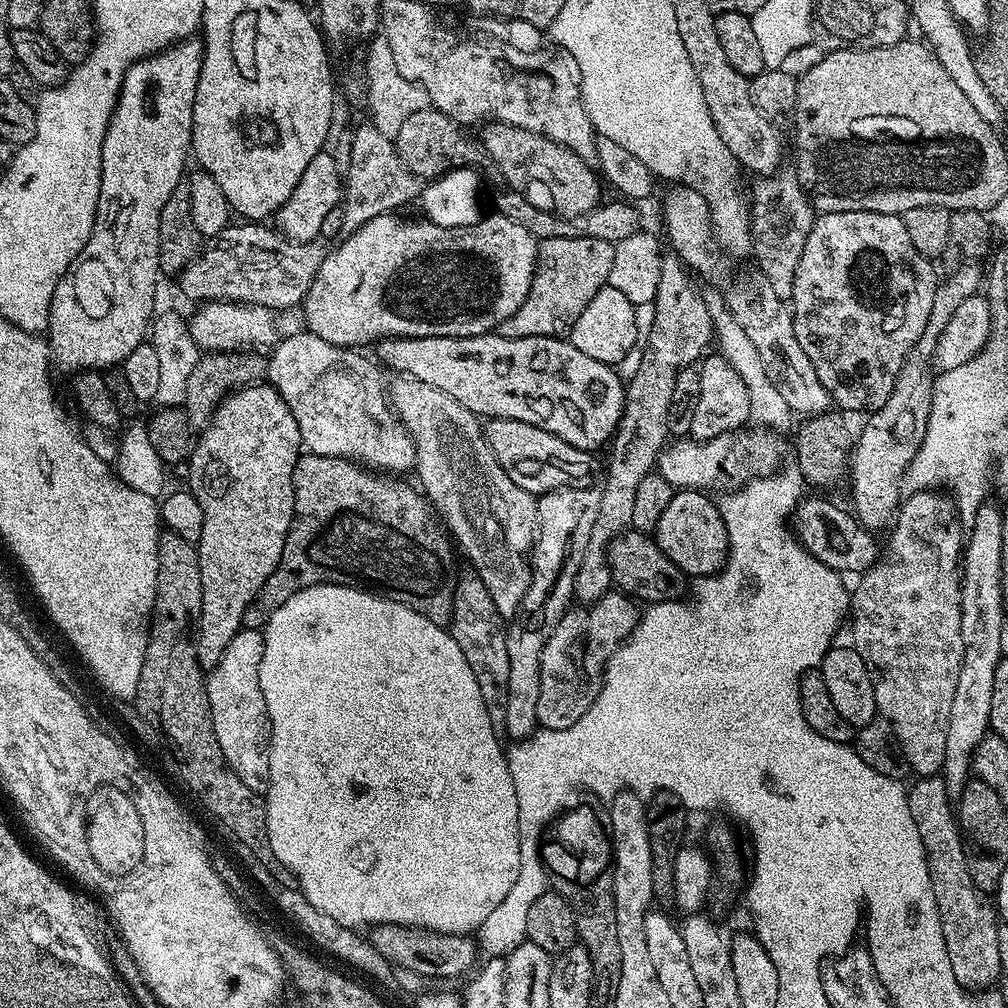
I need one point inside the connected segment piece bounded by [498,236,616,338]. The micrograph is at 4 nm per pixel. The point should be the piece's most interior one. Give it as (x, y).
(569, 272)

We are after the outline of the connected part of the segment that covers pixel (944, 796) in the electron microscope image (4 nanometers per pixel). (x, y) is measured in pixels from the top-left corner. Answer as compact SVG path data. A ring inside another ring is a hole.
M939 775L925 776L915 782L917 784L913 788L907 789L910 818L914 818L918 842L923 846L928 858L928 873L932 879L934 898L942 922L942 938L946 938L946 954L950 954L950 970L954 970L954 978L958 978L958 982L963 988L969 990L991 989L1000 978L998 913L990 903L989 897L980 892L978 886L974 886L974 878L970 878L958 816L941 777Z

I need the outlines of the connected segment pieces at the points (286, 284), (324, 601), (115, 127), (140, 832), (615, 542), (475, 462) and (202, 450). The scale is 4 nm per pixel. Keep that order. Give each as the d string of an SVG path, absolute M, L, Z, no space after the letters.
M236 222L224 229L212 244L203 249L192 263L188 264L178 277L180 288L195 302L211 302L213 300L230 300L234 304L257 304L263 308L279 310L303 305L304 295L310 290L310 282L314 282L314 274L318 274L318 266L322 266L326 255L323 243L316 240L297 242L289 240L275 227L265 226L260 222Z
M316 584L312 588L302 590L294 594L264 625L264 653L262 654L262 666L260 667L260 685L262 694L266 698L268 707L268 721L272 724L272 745L270 746L270 770L268 771L268 790L264 806L264 821L268 827L268 845L272 851L271 859L277 860L288 872L296 875L295 883L298 885L304 897L310 902L310 906L318 906L322 914L330 914L334 922L342 922L349 926L375 926L380 924L400 924L402 927L423 928L426 931L441 932L442 935L467 936L475 933L486 922L487 916L509 893L515 879L518 878L519 862L519 836L518 836L518 798L514 794L514 782L510 778L508 769L508 757L505 749L500 749L498 734L492 729L492 723L486 710L486 702L482 698L482 690L478 690L478 682L474 678L474 670L464 657L456 640L450 635L445 625L433 622L426 616L421 616L418 610L406 606L402 602L394 602L387 595L377 594L372 590L350 588L346 584Z
M189 38L182 40L171 48L158 52L154 56L147 56L145 60L139 60L132 64L124 73L124 81L120 87L120 96L116 99L116 109L112 111L112 117L106 130L106 138L102 142L102 175L100 175L100 193L98 194L98 206L96 207L96 221L92 227L90 238L84 249L78 254L78 258L72 261L70 270L66 270L64 277L58 282L54 290L54 298L50 302L50 314L48 315L48 330L46 339L50 349L51 359L60 368L69 368L70 373L76 374L81 370L108 370L113 366L123 365L124 359L135 350L137 346L145 343L150 332L150 325L154 319L156 308L156 276L160 272L160 219L162 218L162 206L170 199L170 194L185 179L184 163L190 160L192 147L192 120L194 114L194 94L198 86L198 78L202 70L202 58L204 46L199 39Z
M88 776L88 796L76 796L76 824L84 824L84 852L96 860L96 868L108 880L128 880L144 860L148 860L148 832L144 832L144 816L136 808L132 796L124 796L116 784L92 784Z
M625 530L608 543L608 565L612 571L612 583L619 591L631 594L637 601L648 600L649 605L661 604L669 598L683 597L686 592L686 577L680 567L657 546L647 533Z
M403 374L393 377L393 380L387 381L386 391L396 419L403 424L416 447L414 472L420 475L419 487L433 509L442 517L459 551L461 548L468 555L468 560L472 563L471 571L486 586L498 614L501 618L509 618L508 616L519 610L520 604L522 608L528 588L532 585L530 557L538 527L537 497L522 490L522 486L518 486L518 482L514 482L514 478L510 478L510 474L502 470L495 454L490 450L488 441L484 439L481 417L466 410L462 402L454 402L454 398L438 390L438 386L430 386L430 382L422 382L418 378Z
M267 382L245 384L224 397L212 413L212 420L195 437L192 455L186 461L187 487L202 506L202 534L198 541L200 573L202 574L202 606L194 629L196 657L200 667L211 670L222 658L230 638L238 634L246 610L256 599L262 582L274 574L282 546L292 525L294 486L292 475L296 459L302 454L298 422L284 399Z

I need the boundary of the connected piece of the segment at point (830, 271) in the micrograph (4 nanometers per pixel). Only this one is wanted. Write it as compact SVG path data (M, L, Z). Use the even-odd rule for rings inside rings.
M826 212L817 215L812 224L810 234L806 238L806 246L802 250L802 258L798 262L798 270L794 274L794 286L790 304L794 334L806 350L806 358L810 358L810 366L814 366L814 374L818 374L818 382L832 397L841 409L849 408L852 412L871 414L886 406L886 398L890 398L890 390L894 390L894 382L910 354L910 350L922 338L926 330L926 322L930 318L930 310L934 306L934 294L938 287L938 275L932 269L933 261L929 257L918 254L914 250L914 242L910 242L910 234L906 234L906 226L900 216L891 216L881 212Z

